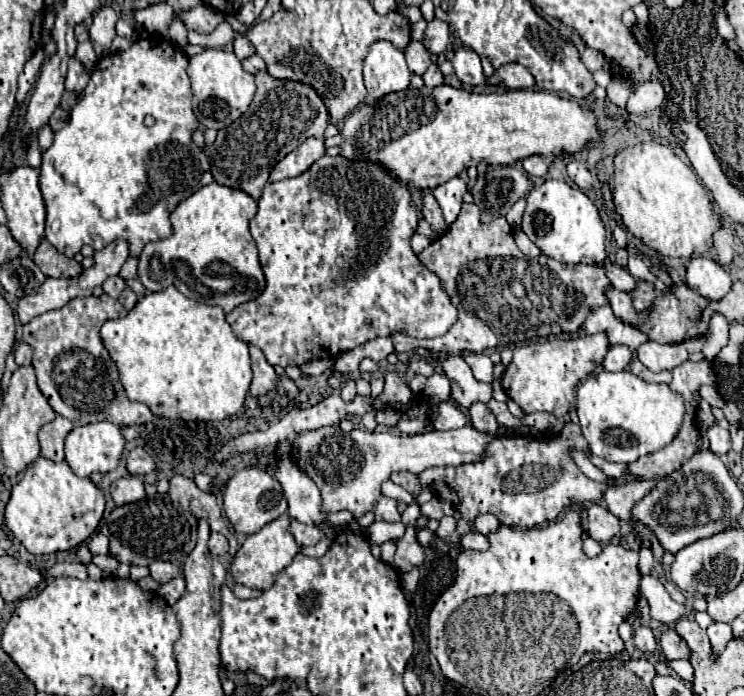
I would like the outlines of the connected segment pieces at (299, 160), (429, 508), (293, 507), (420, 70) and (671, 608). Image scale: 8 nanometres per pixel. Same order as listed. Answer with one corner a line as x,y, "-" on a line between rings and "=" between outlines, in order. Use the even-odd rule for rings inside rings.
308,138
298,146
298,150
290,152
284,160
280,160
272,174
270,180
284,180
284,178
294,178
302,172
306,172
318,158
324,156
324,140
322,138
=
432,498
430,502
420,506
420,512
422,512
422,516
426,516
430,520
440,520
442,516
452,516
454,508
452,508
452,504
444,502
440,498
=
280,440
278,446
276,446
276,466
272,468
272,472
274,472
276,480
282,484
284,496
286,496
286,500
288,500
288,514
290,514
292,518
304,522
304,524
316,524
316,522
320,522
320,520
328,520
328,522
332,522
334,526
342,526
342,524
352,522
354,516
352,516
350,512
346,512
346,510
336,512
336,514
330,514
330,516
322,516
322,512
320,512
320,506
322,506
320,490
318,490
318,486
314,484
314,480
312,480
304,470
298,468
296,458
298,458
298,452
296,452
294,442
292,442
292,440
=
410,42
406,46
404,54
406,54
406,62
408,62
408,68
410,68
412,74
422,76
428,70
428,66
430,66
430,54
424,50
422,42
=
642,576
640,594
648,600
648,604
650,604
650,616
654,620
670,624
670,622
676,622
680,616
686,614
686,608
682,604
678,604
668,594
668,590
664,588
664,584
658,578
654,578
654,576

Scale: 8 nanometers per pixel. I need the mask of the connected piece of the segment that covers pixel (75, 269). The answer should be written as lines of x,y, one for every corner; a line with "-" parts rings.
46,238
40,240
38,248
32,252
30,258
46,276
52,276
52,278
72,278
82,272
82,266
76,260
56,252

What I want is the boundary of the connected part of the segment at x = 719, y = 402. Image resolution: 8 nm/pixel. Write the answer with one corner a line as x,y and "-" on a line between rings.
703,385
699,391
701,399
707,401
712,407
722,408
725,405
725,401
720,396
716,388

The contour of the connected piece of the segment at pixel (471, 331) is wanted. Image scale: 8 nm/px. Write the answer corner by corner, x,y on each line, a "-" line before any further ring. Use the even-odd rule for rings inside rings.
462,204
462,212
448,232
430,242
418,256
422,266
440,278
444,292
458,310
456,324
444,336
428,340
428,348
462,356
464,352
482,352
548,334
574,334
590,308
606,304
604,290
610,280
604,270
584,264
564,266
552,258
546,260
546,256
544,264
530,266
528,256
514,244
512,228
506,218
500,216
484,224
480,222
480,214
476,204
-
578,292
584,300
578,304
578,310
574,310
574,296
578,296

